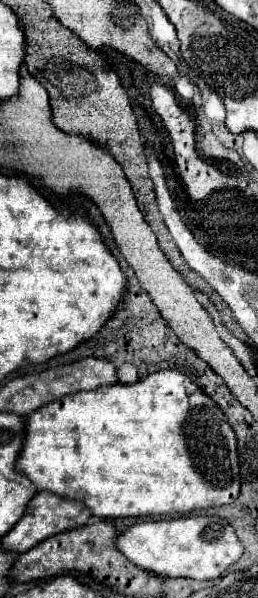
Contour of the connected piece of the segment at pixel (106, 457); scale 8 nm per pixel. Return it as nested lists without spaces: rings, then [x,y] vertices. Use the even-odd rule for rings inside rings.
[[[160,370],[146,378],[142,378],[138,384],[112,384],[102,386],[90,392],[76,392],[70,396],[62,396],[40,410],[36,414],[26,416],[26,440],[24,448],[18,460],[18,470],[22,470],[38,490],[54,492],[62,498],[74,498],[82,500],[94,516],[98,518],[146,518],[146,516],[164,516],[164,514],[188,514],[192,510],[202,508],[218,508],[224,504],[232,504],[240,496],[240,462],[238,462],[238,438],[230,426],[228,416],[220,410],[220,406],[202,392],[202,388],[190,380],[186,374],[178,370]]]

